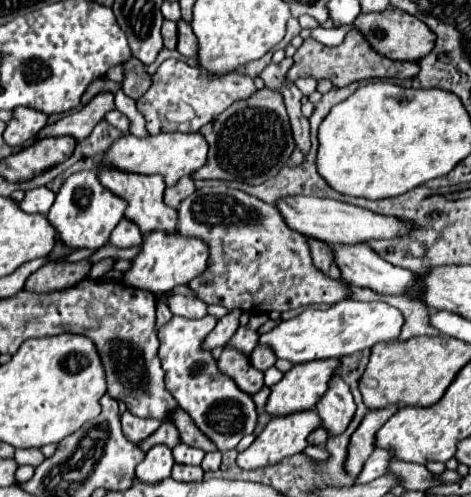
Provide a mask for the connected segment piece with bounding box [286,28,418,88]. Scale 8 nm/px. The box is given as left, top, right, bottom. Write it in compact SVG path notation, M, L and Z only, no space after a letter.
M352 28L348 32L348 36L344 38L344 42L340 46L334 46L334 48L328 48L312 38L304 40L304 44L296 50L294 54L294 66L288 70L286 74L286 80L288 82L296 82L298 78L328 78L334 86L348 86L356 80L364 80L364 78L400 78L400 80L406 80L406 78L414 78L418 74L418 64L416 62L394 62L394 60L388 60L384 56L380 56L378 52L374 52L370 48L370 44L362 38L362 34L358 34L356 28Z

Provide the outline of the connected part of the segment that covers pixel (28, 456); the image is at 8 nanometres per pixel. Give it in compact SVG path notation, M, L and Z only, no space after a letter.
M18 448L16 450L16 462L18 464L38 466L42 460L44 460L44 454L40 452L40 448Z

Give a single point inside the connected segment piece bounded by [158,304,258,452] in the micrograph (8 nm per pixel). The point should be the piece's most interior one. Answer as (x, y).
(222, 411)

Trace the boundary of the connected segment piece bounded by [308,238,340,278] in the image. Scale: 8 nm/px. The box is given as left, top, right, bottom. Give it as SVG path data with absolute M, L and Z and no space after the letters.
M308 238L308 244L310 244L310 252L312 252L314 264L316 264L322 272L330 274L332 278L340 278L340 268L338 268L336 262L334 262L334 250L332 250L326 242L318 242L318 240L314 240L314 238Z

